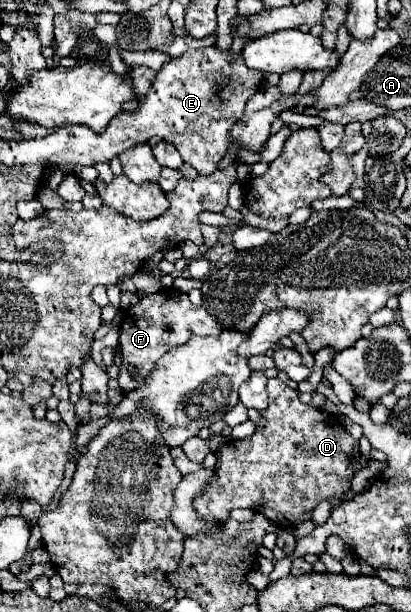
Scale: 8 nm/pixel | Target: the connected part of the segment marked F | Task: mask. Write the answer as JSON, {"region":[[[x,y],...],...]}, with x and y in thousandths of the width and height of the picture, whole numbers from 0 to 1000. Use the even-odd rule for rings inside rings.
{"region":[[[394,471],[380,480],[355,480],[341,493],[297,510],[292,526],[292,575],[297,575],[297,598],[287,627],[297,637],[331,637],[331,631],[350,627],[350,618],[375,605],[375,595],[394,585],[394,575],[448,562],[467,549],[530,551],[540,542],[535,529],[511,520],[511,513],[491,500],[472,500],[462,487],[428,471]],[[311,595],[336,601],[336,618],[326,621],[311,611]]]}

